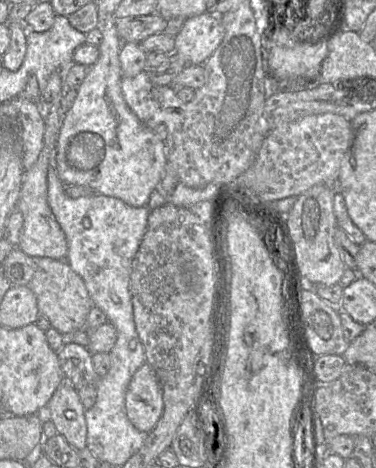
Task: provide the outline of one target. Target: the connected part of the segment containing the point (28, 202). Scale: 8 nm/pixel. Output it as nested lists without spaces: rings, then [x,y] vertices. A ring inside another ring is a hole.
[[[43,135],[43,148],[33,166],[24,171],[22,176],[22,184],[20,189],[20,196],[17,203],[17,209],[23,215],[23,227],[20,235],[18,247],[30,257],[48,257],[55,260],[66,260],[68,254],[68,245],[64,231],[57,222],[52,210],[47,201],[47,172],[49,166],[49,158],[46,151],[44,151],[44,135]]]

